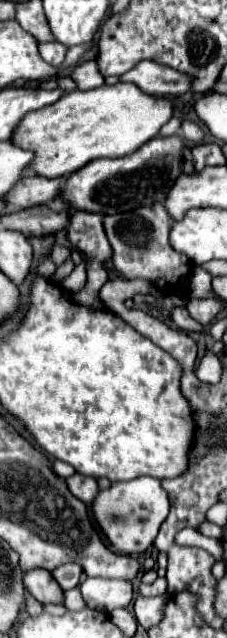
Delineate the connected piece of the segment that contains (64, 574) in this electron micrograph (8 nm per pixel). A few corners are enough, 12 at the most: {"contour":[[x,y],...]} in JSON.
{"contour":[[77,564],[59,566],[53,578],[63,590],[79,584],[81,568]]}

